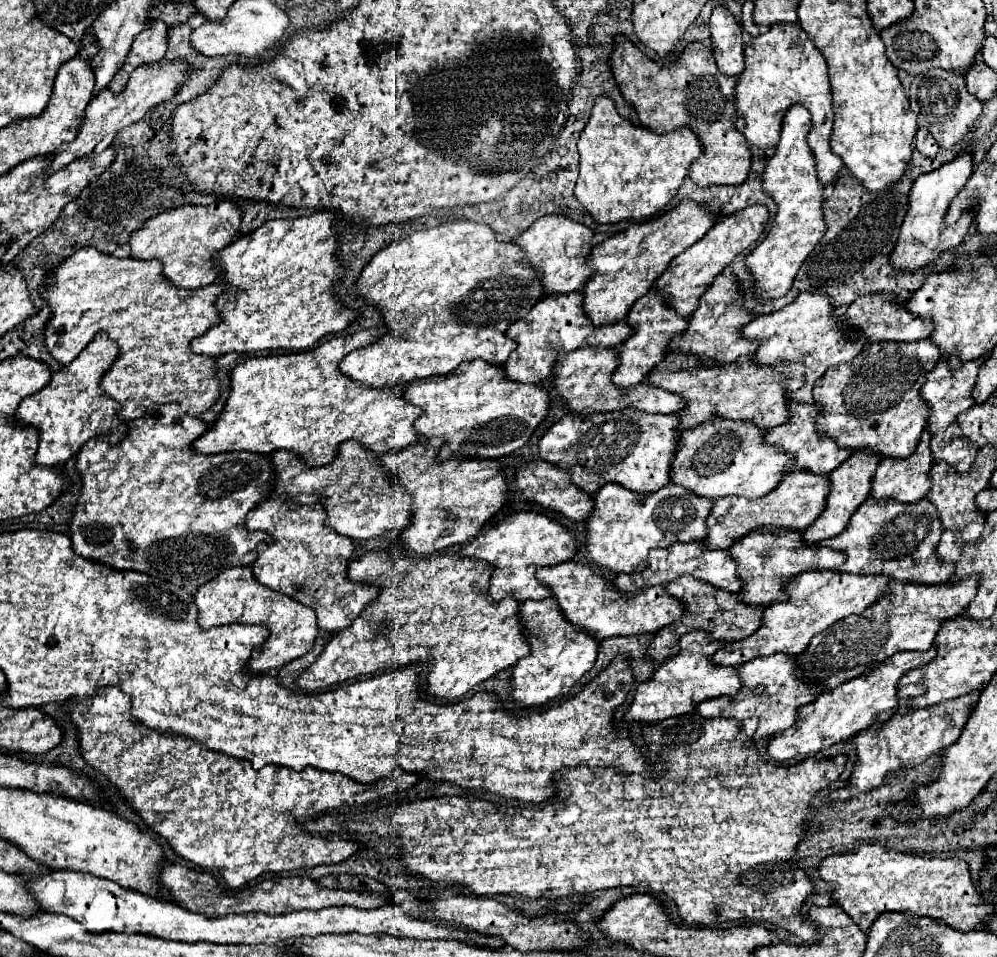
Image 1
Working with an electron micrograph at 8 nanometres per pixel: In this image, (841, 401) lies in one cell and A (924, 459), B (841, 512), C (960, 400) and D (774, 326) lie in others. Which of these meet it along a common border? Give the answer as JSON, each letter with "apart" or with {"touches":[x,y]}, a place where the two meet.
{"A":{"touches":[911,453]},"B":{"touches":[869,449]},"C":{"touches":[922,396]},"D":{"touches":[827,371]}}

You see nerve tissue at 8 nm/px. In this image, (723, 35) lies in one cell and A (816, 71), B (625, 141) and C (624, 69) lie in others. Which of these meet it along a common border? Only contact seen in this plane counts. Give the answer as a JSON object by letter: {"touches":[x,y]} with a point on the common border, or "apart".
{"A":{"touches":[744,61]},"B":"apart","C":{"touches":[717,65]}}

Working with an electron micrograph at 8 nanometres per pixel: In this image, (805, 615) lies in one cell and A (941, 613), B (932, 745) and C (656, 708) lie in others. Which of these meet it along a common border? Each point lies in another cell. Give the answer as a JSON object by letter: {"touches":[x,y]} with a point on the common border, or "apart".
{"A":{"touches":[846,616]},"B":"apart","C":{"touches":[720,664]}}

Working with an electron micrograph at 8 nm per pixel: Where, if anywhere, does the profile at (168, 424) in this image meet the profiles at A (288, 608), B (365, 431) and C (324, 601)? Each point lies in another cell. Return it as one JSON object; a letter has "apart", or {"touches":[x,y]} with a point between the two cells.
{"A":{"touches":[219,575]},"B":{"touches":[221,452]},"C":{"touches":[255,531]}}

